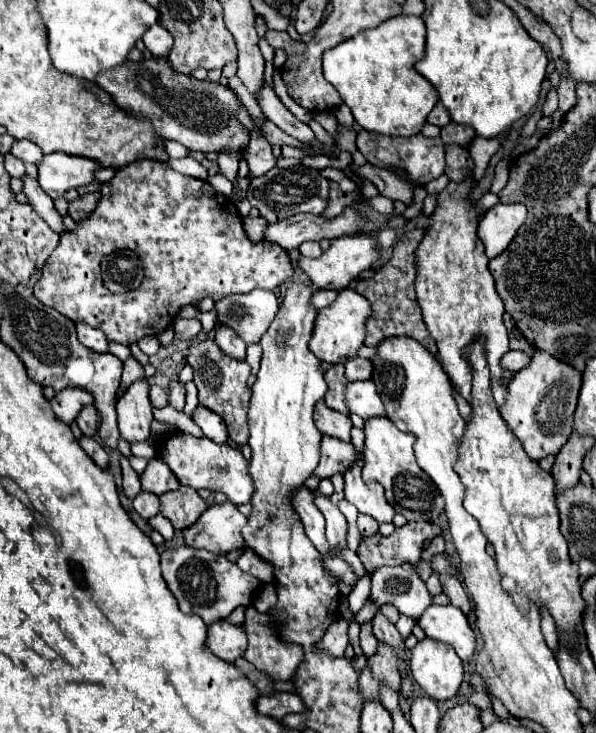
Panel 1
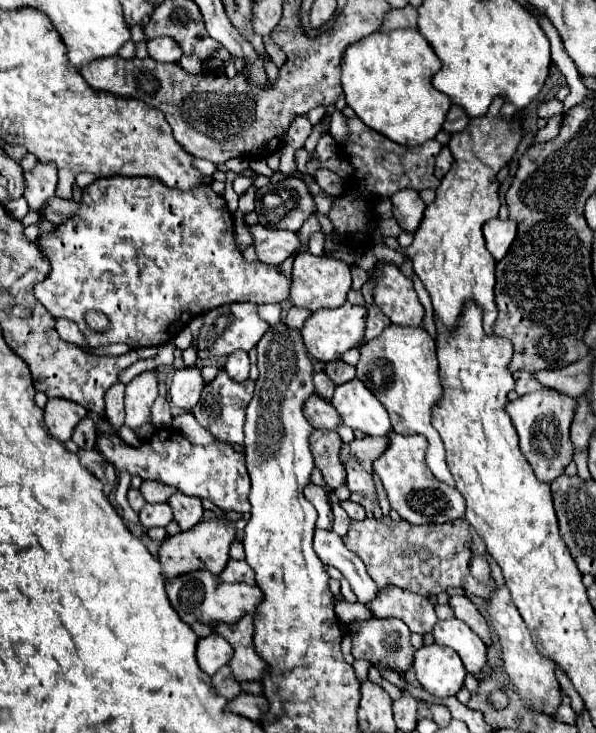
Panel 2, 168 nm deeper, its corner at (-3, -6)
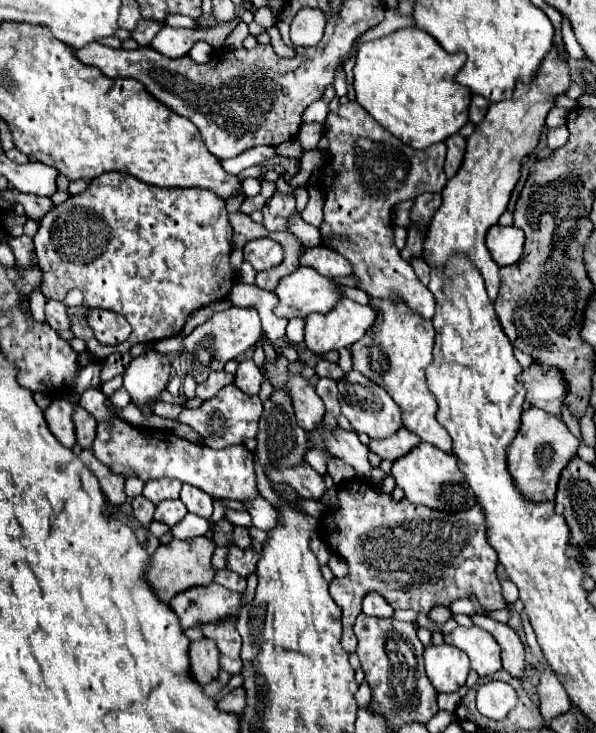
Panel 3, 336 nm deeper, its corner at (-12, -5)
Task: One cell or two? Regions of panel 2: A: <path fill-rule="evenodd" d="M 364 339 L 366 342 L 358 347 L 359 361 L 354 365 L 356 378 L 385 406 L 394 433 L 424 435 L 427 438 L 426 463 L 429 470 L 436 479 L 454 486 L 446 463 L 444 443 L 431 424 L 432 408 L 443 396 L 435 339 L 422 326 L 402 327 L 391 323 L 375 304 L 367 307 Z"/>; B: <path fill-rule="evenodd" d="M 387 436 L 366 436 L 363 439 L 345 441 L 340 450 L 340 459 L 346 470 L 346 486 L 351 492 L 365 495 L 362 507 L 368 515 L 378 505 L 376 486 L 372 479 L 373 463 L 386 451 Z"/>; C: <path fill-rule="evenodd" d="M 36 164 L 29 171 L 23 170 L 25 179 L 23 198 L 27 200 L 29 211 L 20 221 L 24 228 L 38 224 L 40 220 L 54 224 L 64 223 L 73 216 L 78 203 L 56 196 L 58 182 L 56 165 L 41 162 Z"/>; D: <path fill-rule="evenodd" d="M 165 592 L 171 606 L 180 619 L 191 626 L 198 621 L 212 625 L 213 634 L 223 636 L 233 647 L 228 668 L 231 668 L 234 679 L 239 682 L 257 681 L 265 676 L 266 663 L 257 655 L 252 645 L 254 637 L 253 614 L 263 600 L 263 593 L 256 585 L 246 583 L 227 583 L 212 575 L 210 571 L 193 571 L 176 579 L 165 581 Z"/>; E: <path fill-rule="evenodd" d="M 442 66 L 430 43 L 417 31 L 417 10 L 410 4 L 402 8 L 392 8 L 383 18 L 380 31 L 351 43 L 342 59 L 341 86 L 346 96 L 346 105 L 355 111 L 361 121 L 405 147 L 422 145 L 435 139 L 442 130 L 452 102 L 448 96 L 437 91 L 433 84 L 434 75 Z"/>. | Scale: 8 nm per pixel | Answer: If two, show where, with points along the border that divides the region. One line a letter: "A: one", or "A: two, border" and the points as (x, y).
A: two, border (391, 323), (377, 336), (366, 341)
B: two, border (343, 462), (347, 458), (353, 457), (370, 473)
C: two, border (55, 197), (52, 197), (38, 211), (40, 219)
D: two, border (252, 614), (247, 613), (233, 622), (219, 621), (211, 624)
E: two, border (416, 29), (401, 27), (387, 31), (380, 30)

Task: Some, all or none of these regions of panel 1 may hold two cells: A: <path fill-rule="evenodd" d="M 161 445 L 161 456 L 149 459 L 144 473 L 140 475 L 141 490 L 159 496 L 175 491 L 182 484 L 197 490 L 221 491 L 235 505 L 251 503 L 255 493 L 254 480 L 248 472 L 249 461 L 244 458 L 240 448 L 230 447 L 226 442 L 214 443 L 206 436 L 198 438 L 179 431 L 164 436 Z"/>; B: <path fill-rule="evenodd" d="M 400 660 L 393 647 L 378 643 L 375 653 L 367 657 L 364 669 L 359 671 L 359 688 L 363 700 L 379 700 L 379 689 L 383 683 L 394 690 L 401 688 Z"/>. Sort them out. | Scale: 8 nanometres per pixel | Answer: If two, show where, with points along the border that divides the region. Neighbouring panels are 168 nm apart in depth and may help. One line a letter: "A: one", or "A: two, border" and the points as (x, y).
A: two, border (160, 456), (171, 470), (180, 483)
B: one

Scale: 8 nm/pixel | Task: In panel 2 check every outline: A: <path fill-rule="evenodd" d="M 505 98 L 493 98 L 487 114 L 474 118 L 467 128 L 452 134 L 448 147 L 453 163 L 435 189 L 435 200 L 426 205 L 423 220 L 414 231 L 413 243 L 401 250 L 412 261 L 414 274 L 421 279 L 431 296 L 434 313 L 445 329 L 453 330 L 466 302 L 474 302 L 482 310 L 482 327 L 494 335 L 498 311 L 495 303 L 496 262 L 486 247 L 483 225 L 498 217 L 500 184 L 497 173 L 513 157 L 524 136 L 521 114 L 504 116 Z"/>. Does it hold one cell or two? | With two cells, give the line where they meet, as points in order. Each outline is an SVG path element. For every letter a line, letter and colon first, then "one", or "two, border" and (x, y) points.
A: one

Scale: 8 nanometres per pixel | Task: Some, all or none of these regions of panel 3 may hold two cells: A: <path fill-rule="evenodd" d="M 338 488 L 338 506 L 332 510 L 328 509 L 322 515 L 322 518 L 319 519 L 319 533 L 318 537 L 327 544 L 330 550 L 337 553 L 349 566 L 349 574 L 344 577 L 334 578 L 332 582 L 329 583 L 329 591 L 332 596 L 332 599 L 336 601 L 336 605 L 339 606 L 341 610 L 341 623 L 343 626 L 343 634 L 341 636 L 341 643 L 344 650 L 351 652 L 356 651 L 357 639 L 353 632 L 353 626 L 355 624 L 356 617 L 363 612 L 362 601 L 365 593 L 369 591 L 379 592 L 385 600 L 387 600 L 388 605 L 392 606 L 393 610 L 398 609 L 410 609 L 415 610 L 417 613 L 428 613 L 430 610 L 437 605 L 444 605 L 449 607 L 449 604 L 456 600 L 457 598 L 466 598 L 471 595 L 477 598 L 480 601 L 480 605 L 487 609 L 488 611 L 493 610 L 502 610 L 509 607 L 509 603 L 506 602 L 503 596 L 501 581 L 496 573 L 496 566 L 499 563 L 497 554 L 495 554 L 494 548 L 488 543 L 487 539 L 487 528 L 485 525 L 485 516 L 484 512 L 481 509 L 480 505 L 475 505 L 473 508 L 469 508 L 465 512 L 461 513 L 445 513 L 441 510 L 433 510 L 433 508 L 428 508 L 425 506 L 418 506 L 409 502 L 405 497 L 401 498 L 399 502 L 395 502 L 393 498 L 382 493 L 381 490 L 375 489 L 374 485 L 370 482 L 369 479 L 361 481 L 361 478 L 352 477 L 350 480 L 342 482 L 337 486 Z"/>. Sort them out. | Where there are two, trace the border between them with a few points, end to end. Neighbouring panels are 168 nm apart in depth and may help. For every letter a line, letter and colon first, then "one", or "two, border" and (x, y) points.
A: one

